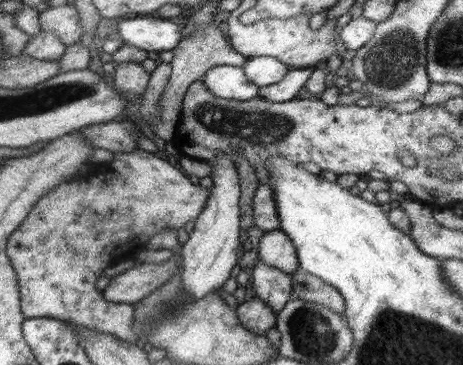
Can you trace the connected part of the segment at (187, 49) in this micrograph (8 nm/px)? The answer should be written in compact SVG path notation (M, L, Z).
M217 23L214 26L208 28L201 28L199 32L193 32L189 38L180 39L177 46L172 50L174 54L171 60L170 66L172 67L171 77L168 84L164 87L164 94L160 98L159 108L159 120L152 121L149 126L150 130L156 136L160 136L165 142L173 142L176 139L177 128L180 123L179 108L183 106L184 96L188 91L188 87L195 81L201 80L203 74L206 74L213 66L237 66L242 67L247 61L246 56L238 54L233 46L226 41L224 33L217 27Z

